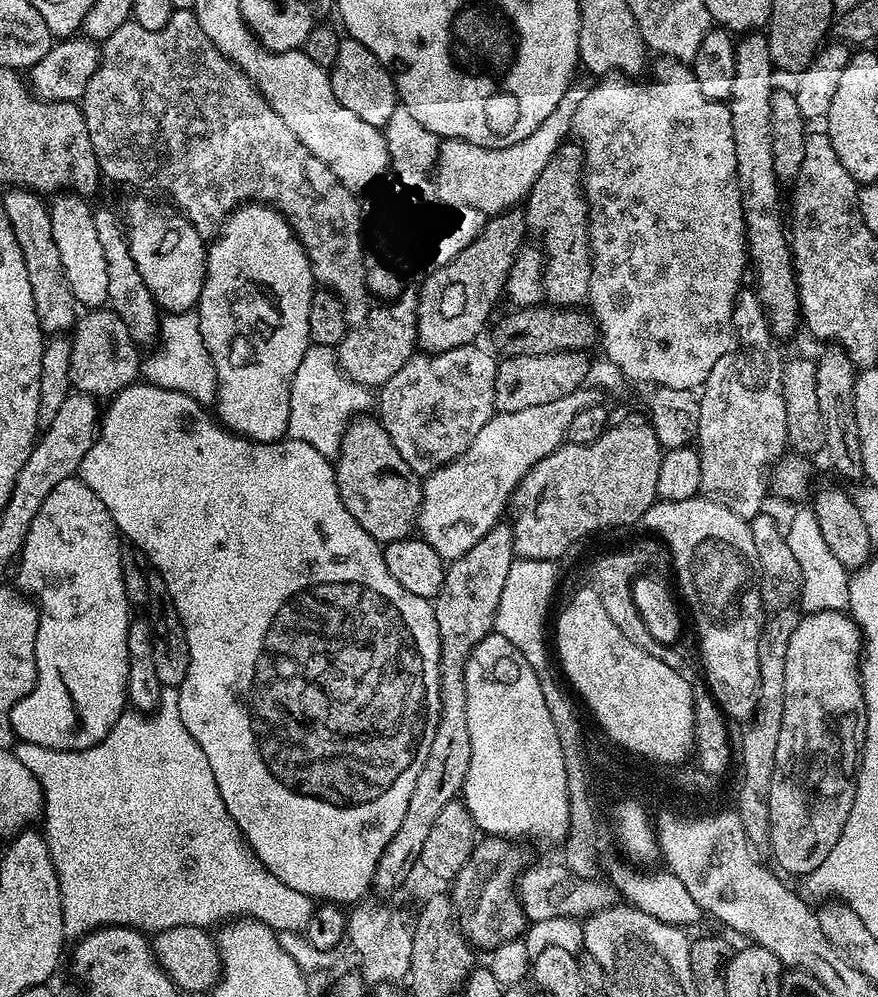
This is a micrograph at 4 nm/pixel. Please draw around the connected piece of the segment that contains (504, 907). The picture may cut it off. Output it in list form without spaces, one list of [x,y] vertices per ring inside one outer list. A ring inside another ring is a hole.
[[[493,835],[481,839],[450,884],[450,899],[456,907],[460,929],[464,931],[464,937],[480,950],[491,950],[511,940],[519,940],[526,932],[523,906],[517,899],[517,881],[526,863],[523,854],[512,844],[515,843]]]

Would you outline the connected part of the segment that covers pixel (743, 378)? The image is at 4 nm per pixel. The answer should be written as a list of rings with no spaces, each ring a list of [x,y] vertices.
[[[744,290],[736,297],[730,332],[734,337],[734,344],[736,340],[737,348],[733,352],[732,349],[726,350],[722,358],[714,362],[714,370],[710,370],[699,393],[700,413],[695,443],[702,462],[700,492],[707,499],[726,506],[726,510],[750,522],[755,516],[761,515],[763,508],[760,507],[764,504],[764,495],[770,492],[770,480],[766,475],[770,465],[785,455],[790,444],[786,426],[786,402],[782,394],[784,360],[776,349],[777,337],[772,335],[772,327],[768,325],[768,317],[755,291]]]

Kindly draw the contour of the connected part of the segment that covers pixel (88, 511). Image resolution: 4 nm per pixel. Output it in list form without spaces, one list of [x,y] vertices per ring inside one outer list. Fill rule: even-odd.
[[[79,478],[58,482],[58,486],[46,494],[38,518],[30,522],[24,547],[20,549],[14,581],[17,589],[35,597],[40,610],[36,684],[28,697],[16,703],[12,711],[12,731],[25,744],[57,748],[60,752],[77,752],[100,744],[126,711],[129,703],[127,628],[130,605],[119,566],[121,543],[116,523],[110,518],[102,498]]]

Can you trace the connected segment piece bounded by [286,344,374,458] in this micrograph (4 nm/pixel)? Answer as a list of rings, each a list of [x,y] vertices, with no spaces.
[[[312,344],[308,347],[308,353],[305,354],[302,362],[299,363],[292,375],[290,386],[290,418],[288,419],[287,437],[292,440],[306,442],[323,456],[334,458],[339,455],[341,438],[349,422],[358,415],[365,413],[368,406],[373,405],[374,398],[371,391],[363,384],[355,383],[349,379],[340,369],[336,360],[335,349],[333,347],[322,346],[321,344]]]

